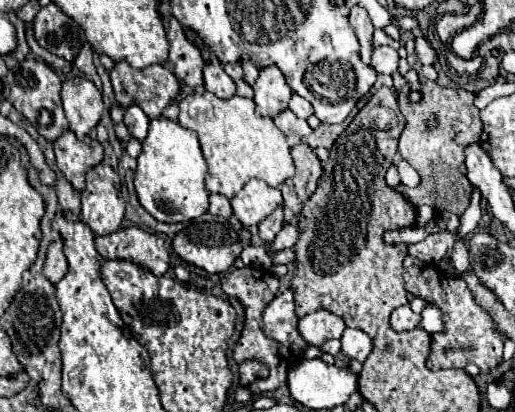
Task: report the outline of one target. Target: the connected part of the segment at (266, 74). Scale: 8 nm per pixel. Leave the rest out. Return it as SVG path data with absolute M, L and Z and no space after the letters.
M272 65L262 69L252 89L254 89L254 103L258 115L274 119L280 111L288 109L292 91L278 67Z

